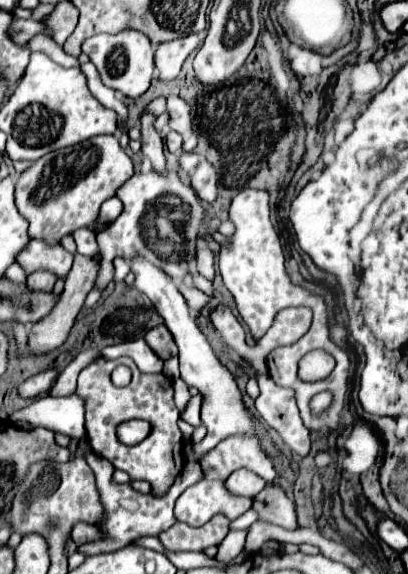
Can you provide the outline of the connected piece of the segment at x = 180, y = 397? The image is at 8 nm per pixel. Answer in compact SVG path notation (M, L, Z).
M177 379L175 381L175 405L179 407L179 411L183 411L183 407L187 405L187 401L189 401L189 387L181 381L181 379Z

